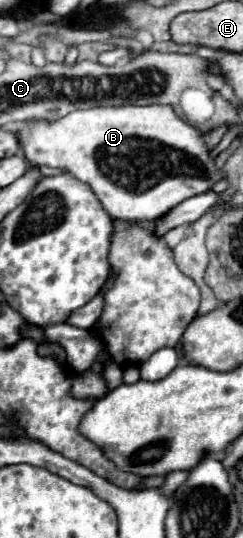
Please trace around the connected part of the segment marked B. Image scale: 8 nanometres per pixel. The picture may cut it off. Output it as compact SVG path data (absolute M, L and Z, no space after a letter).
M107 106L77 110L59 122L27 122L27 128L17 130L21 148L35 166L63 168L79 182L87 184L113 220L125 224L153 222L175 208L179 202L207 192L219 178L219 172L209 158L203 134L183 122L171 106Z

